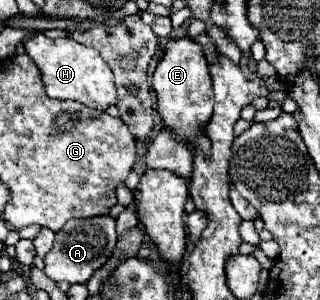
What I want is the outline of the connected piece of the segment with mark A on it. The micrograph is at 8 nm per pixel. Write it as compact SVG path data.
M107 215L103 217L91 217L91 219L71 219L63 225L61 231L55 233L53 249L45 255L45 275L53 279L55 283L67 281L67 283L87 283L91 275L101 269L107 259L113 255L117 243L115 233L115 221Z

